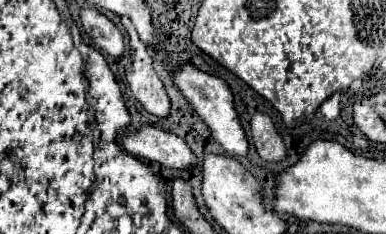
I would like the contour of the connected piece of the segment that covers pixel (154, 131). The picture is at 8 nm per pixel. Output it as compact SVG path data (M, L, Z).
M141 125L137 131L125 133L121 137L121 145L127 153L157 161L165 167L187 169L197 163L195 155L179 135L163 131L155 125Z

